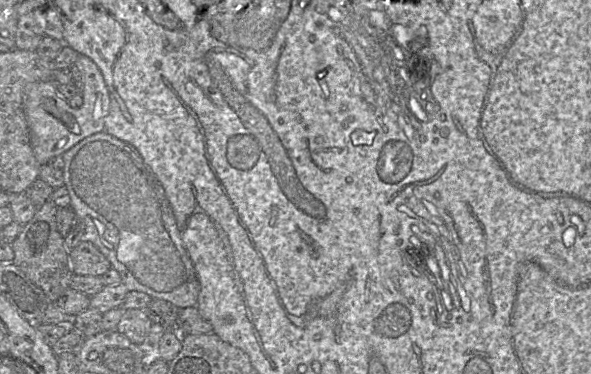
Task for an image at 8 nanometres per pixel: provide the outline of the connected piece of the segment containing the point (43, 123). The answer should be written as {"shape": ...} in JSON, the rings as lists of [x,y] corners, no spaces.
{"shape":[[[79,54],[74,65],[78,66],[83,76],[83,104],[79,108],[72,108],[60,96],[54,81],[33,82],[24,89],[23,111],[33,153],[40,165],[46,165],[50,159],[63,155],[84,138],[105,129],[105,119],[110,109],[110,95],[103,75],[98,66],[86,55]]]}

